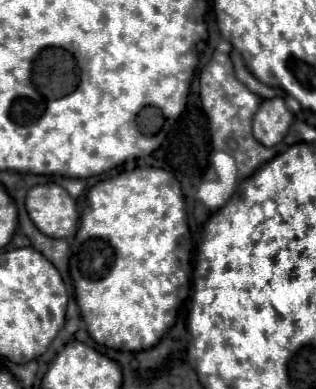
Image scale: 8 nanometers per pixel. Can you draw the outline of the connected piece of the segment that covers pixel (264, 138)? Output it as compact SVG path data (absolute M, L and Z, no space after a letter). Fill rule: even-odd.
M282 98L264 100L254 116L254 138L264 146L278 144L292 124L292 112L286 110Z

